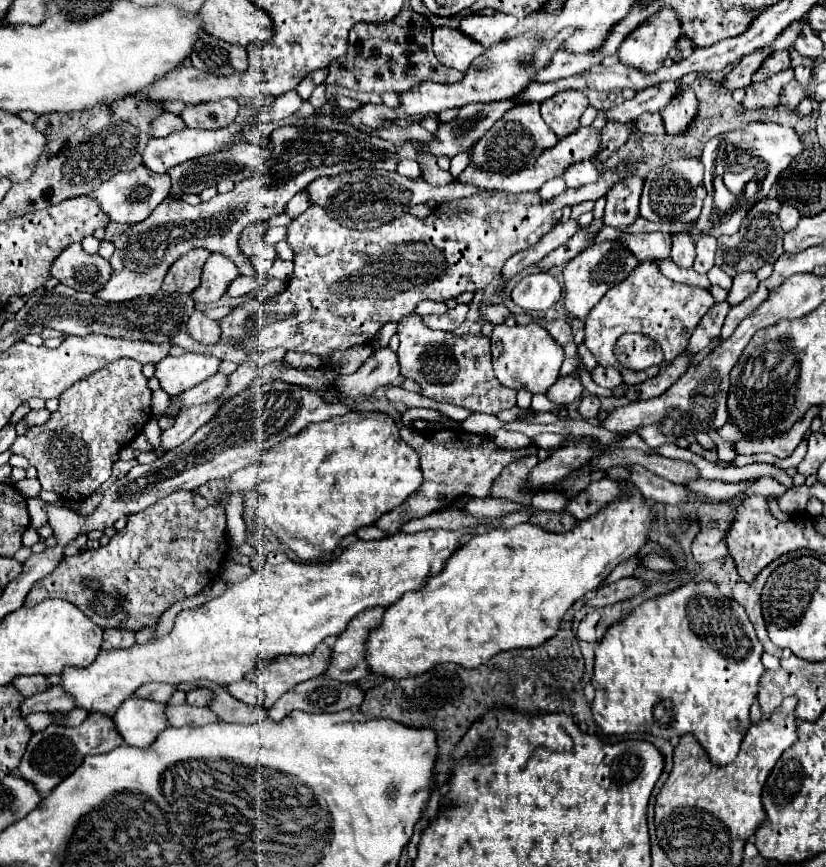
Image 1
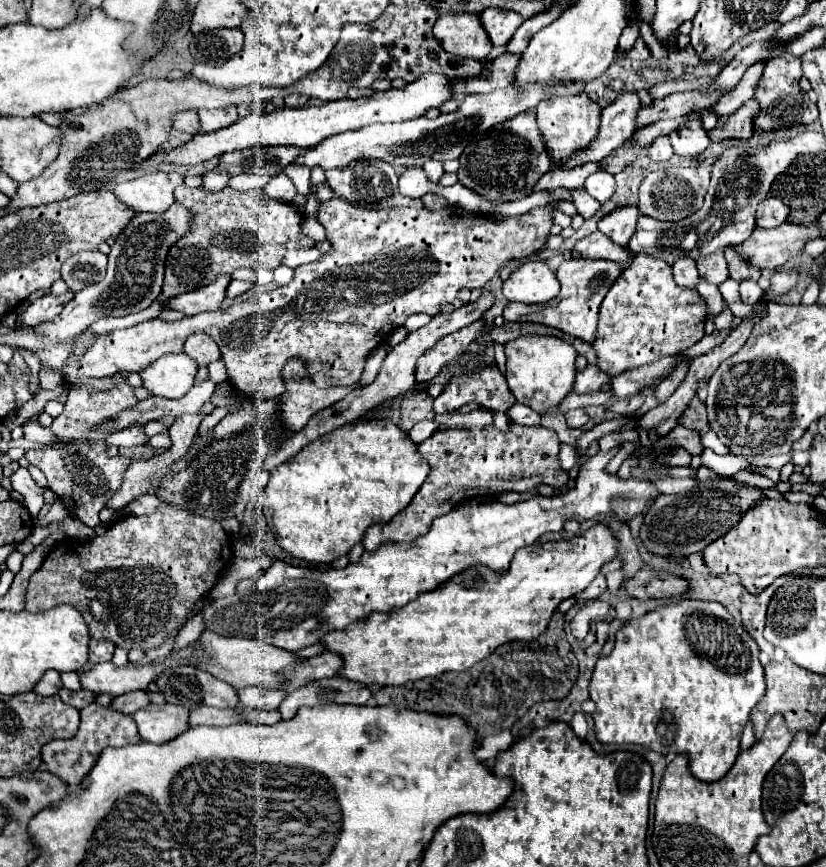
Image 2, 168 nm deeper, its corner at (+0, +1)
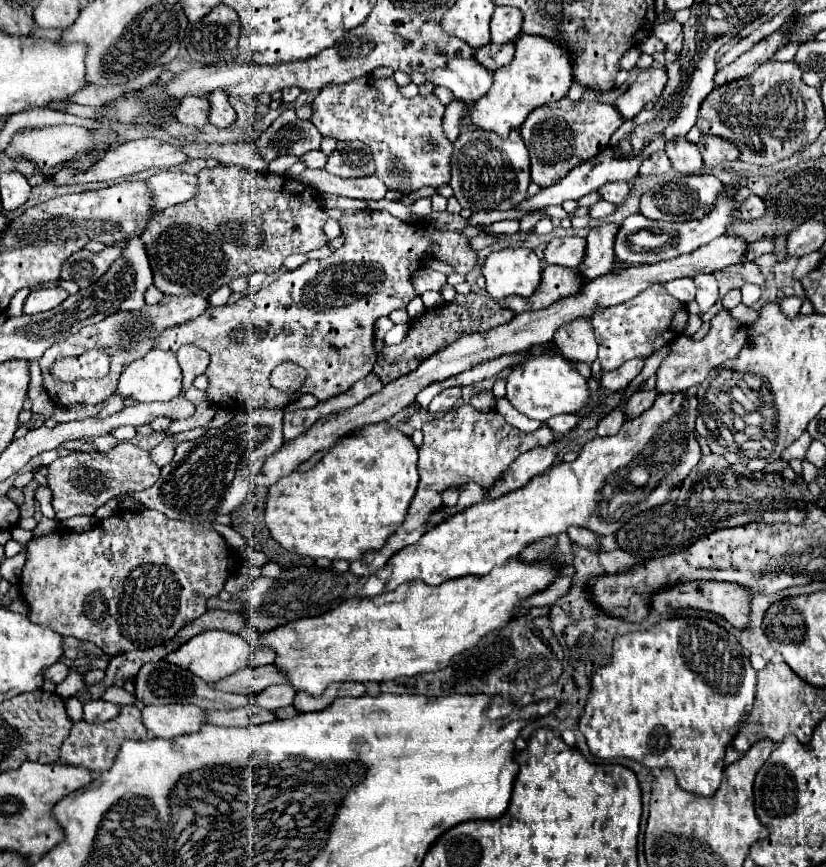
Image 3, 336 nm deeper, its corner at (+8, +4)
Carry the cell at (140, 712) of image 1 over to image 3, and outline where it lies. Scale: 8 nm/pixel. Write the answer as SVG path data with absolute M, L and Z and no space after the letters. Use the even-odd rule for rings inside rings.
M192 704L144 706L142 724L154 738L176 738L196 732L204 724L204 710Z

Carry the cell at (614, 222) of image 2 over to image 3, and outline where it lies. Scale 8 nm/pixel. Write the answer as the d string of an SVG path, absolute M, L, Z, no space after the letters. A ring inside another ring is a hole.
M616 224L590 228L590 234L586 238L588 240L586 256L584 262L578 266L580 274L586 280L594 280L612 270L616 260L616 256L612 254L612 238L616 238L616 230L618 230Z

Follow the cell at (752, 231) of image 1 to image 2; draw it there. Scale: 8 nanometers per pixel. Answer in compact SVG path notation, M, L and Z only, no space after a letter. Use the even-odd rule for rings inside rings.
M732 247L724 249L724 257L726 257L726 263L728 263L728 269L730 269L730 279L734 281L744 281L744 279L752 279L752 281L758 281L760 279L760 273L758 269L752 269L752 265L744 265L742 261L736 261L736 257L732 257Z

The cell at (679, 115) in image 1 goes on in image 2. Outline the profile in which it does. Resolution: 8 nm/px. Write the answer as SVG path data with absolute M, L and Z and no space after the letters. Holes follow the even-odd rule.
M692 117L682 129L670 133L670 141L672 141L674 153L678 157L686 157L686 159L698 157L710 145L708 133L704 131L704 127L702 127L698 117Z

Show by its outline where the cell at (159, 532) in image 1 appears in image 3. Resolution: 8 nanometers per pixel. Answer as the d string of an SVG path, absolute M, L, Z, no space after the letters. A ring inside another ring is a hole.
M120 510L116 514L112 514L110 518L102 520L98 526L94 526L92 530L88 532L66 532L66 530L56 530L52 534L46 534L46 536L40 536L40 538L34 538L30 544L28 544L28 558L26 558L26 566L22 570L22 576L20 576L20 594L24 598L24 602L28 604L28 618L32 618L32 622L36 624L46 624L46 626L52 626L58 634L62 636L74 636L78 640L86 640L86 642L92 642L96 644L102 652L110 654L110 656L116 656L116 654L124 654L124 652L130 652L130 650L148 650L148 648L154 648L154 646L160 646L164 642L168 642L170 638L176 636L176 632L196 620L198 616L202 616L206 612L206 600L210 596L216 596L222 588L224 588L224 580L232 574L234 570L230 570L230 548L226 546L224 538L208 524L190 524L190 522L180 522L180 520L172 520L156 510Z

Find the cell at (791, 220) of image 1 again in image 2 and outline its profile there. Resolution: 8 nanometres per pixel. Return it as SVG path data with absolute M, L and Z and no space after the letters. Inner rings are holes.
M766 197L756 209L756 227L772 229L782 225L788 217L788 207L778 197Z

